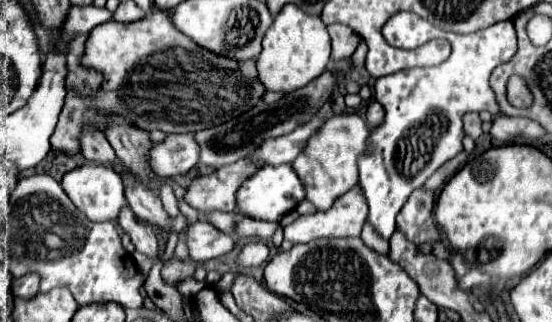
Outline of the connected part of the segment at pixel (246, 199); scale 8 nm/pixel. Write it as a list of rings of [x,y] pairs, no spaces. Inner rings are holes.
[[[279,164],[279,166],[263,166],[259,168],[251,178],[247,178],[239,192],[237,192],[237,206],[241,214],[267,220],[267,222],[279,222],[287,212],[291,212],[297,204],[305,200],[305,186],[295,174],[291,164]]]

